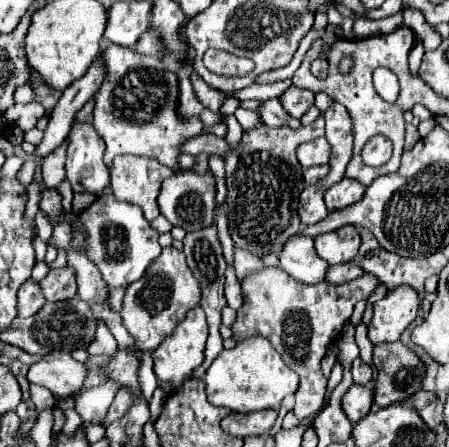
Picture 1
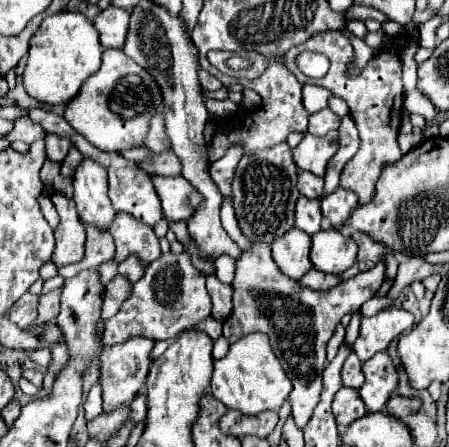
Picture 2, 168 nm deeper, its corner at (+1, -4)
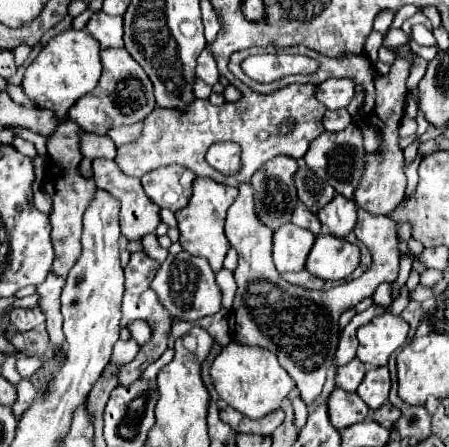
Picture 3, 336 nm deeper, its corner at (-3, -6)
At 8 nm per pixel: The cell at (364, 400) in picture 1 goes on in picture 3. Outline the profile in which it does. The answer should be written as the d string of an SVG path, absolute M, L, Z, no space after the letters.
M339 387L329 397L329 417L337 429L345 429L367 417L369 407L357 393L341 391Z

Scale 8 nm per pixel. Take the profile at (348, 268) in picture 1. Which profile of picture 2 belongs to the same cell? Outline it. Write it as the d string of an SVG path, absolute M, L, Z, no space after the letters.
M309 269L301 279L299 279L301 285L305 287L311 287L311 289L317 289L317 291L325 291L325 289L331 289L335 287L337 283L341 283L341 279L337 275L331 275L331 273L321 273L317 269Z

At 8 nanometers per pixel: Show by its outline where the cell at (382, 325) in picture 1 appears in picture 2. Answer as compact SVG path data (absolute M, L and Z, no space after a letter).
M395 305L379 311L373 317L363 317L359 337L353 343L353 351L361 361L367 361L375 353L385 351L387 345L397 335L401 335L411 327L413 327L413 315L409 311L397 309Z

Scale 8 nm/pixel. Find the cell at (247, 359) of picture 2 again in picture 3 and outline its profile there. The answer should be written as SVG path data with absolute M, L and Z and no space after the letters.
M237 341L223 347L217 359L211 365L211 377L219 397L239 413L247 415L249 419L261 419L271 411L281 409L283 399L295 387L293 379L287 371L277 363L277 357L265 347L251 347L239 345Z

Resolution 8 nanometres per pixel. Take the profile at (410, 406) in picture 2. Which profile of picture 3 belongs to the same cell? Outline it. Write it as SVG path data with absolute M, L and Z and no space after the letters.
M385 403L385 405L381 405L375 413L373 413L373 419L377 421L377 423L395 423L397 419L401 417L401 411L397 409L397 407L393 407L391 403Z

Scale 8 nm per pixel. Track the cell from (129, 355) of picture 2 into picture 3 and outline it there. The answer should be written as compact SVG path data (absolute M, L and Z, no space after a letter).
M133 253L129 265L125 267L125 295L123 295L121 303L122 317L120 325L121 327L126 327L134 320L145 319L145 321L153 327L153 337L139 349L137 357L135 357L131 363L127 363L127 365L119 371L119 375L117 375L119 385L131 385L131 383L135 383L135 381L141 377L143 369L145 369L149 363L153 363L155 359L159 359L159 357L163 355L163 351L167 349L167 333L169 333L169 329L171 329L173 317L159 305L157 295L155 295L155 293L151 291L151 287L149 287L149 283L151 283L151 279L155 277L157 269L159 269L159 263L153 261L153 259L149 259L145 253Z

